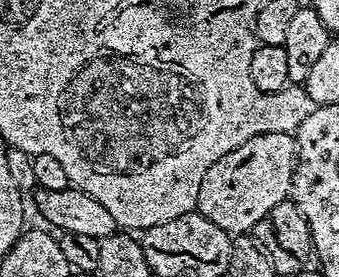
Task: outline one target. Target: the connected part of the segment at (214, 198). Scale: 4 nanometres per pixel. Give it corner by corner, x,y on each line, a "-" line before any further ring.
266,131
262,135
244,141
244,145
228,153
204,177
198,194
197,214
208,217
212,225
220,225
231,237
253,232
254,226
260,222
276,205
287,202
291,198
294,186
294,171
298,168
298,140
289,131

